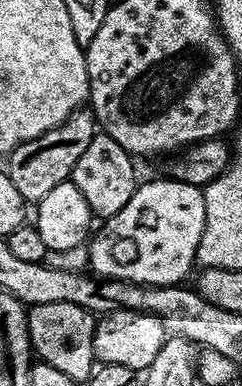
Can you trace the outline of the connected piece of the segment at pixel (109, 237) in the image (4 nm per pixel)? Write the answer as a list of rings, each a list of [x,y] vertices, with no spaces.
[[[166,179],[140,183],[133,198],[117,214],[106,217],[107,225],[90,237],[87,259],[94,275],[105,280],[147,284],[151,288],[186,281],[191,267],[197,264],[195,255],[203,233],[205,198],[200,185]]]

